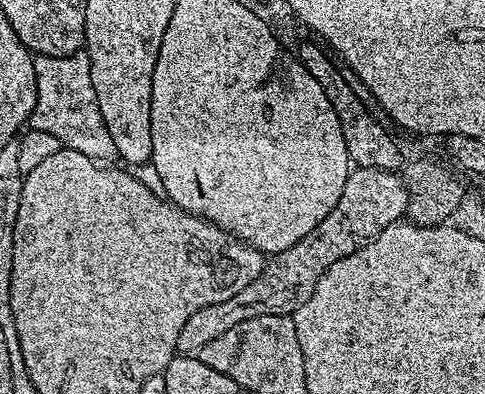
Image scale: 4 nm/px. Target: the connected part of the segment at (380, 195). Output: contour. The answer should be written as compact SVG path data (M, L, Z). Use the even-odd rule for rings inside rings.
M374 168L352 169L344 183L339 202L331 213L327 214L311 234L299 238L295 246L287 246L287 250L272 253L266 259L265 268L275 266L275 274L281 266L285 266L285 278L281 278L281 290L285 294L305 294L311 298L319 279L341 258L347 258L355 250L362 248L367 242L377 239L379 234L391 223L401 220L406 209L408 187L402 177L382 172ZM285 258L285 264L281 264Z

